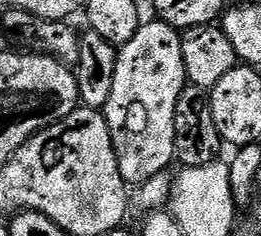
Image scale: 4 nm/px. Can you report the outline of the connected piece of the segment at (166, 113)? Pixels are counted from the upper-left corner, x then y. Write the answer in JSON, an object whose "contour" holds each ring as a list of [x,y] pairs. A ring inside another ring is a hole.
{"contour":[[[158,18],[140,23],[137,34],[117,52],[117,74],[113,74],[113,94],[105,109],[107,125],[113,138],[113,150],[128,186],[138,186],[157,174],[168,171],[175,160],[175,115],[177,102],[188,83],[185,58],[181,54],[182,35]]]}

